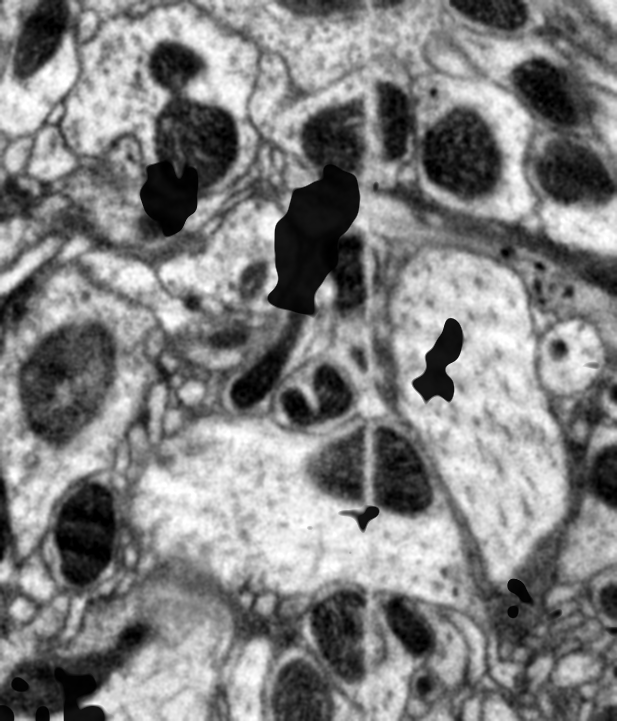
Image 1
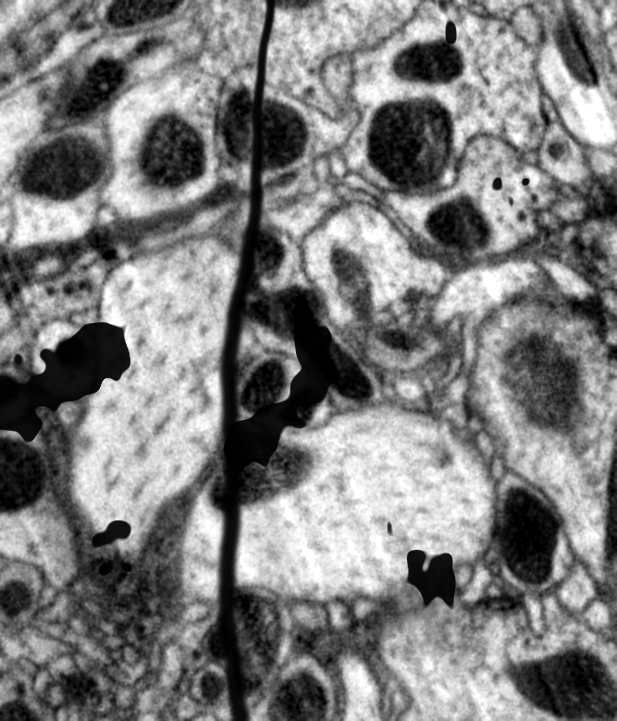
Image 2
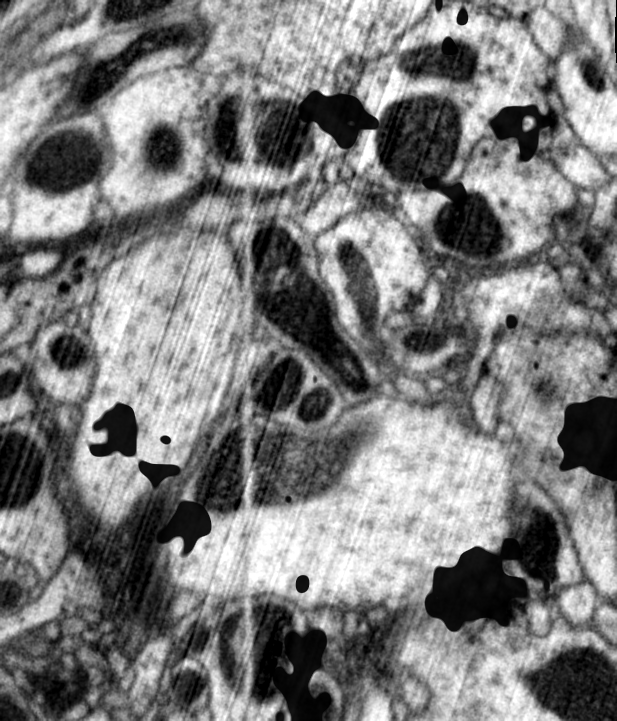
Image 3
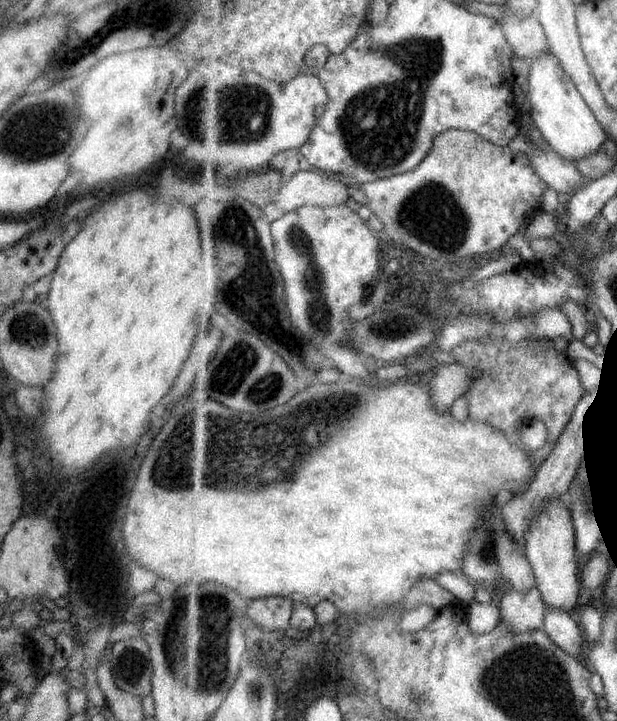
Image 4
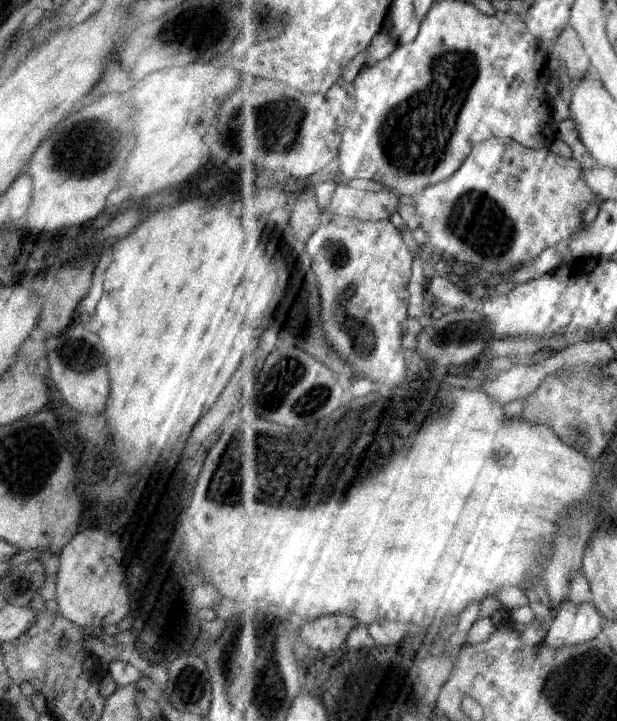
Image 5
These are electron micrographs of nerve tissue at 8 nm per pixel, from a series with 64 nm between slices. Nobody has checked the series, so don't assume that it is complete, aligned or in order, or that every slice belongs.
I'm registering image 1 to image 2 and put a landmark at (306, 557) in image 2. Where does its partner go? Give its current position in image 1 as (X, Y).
(295, 558)

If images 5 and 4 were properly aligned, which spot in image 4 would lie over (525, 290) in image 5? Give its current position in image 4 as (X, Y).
(482, 283)

